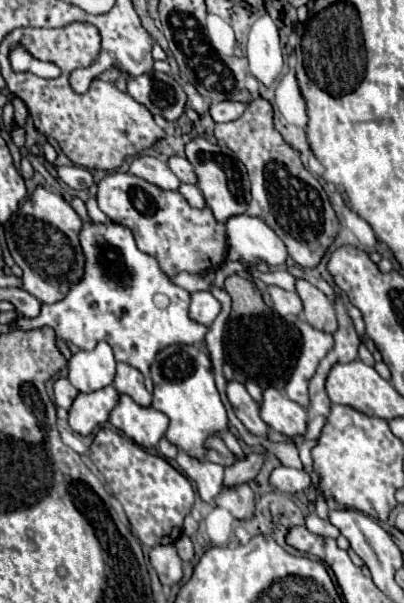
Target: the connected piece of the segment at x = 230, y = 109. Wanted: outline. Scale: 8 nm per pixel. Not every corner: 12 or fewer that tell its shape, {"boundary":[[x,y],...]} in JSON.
{"boundary":[[220,101],[210,105],[216,123],[238,119],[246,109],[240,101]]}

